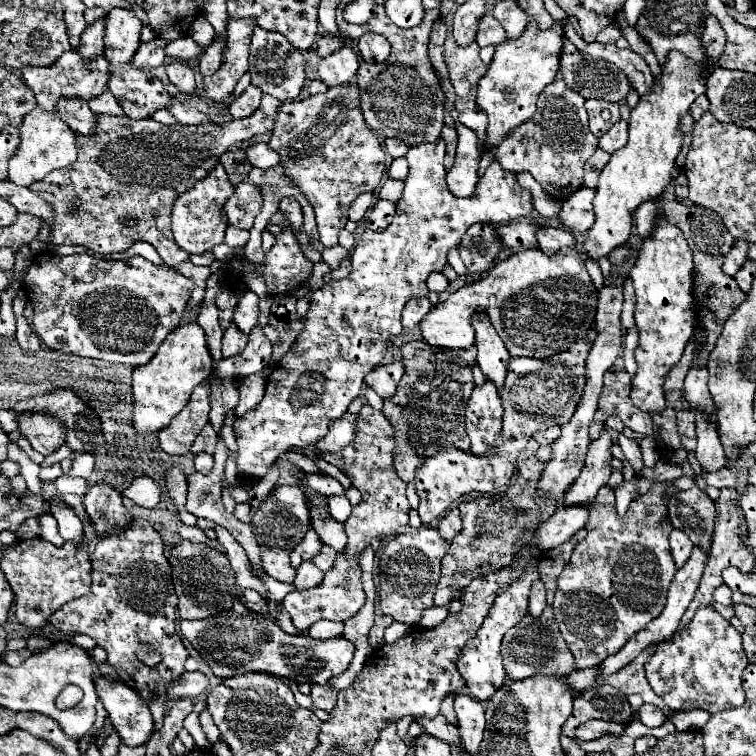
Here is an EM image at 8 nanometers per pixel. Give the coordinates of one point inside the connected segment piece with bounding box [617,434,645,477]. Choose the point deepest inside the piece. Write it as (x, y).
(630, 446)

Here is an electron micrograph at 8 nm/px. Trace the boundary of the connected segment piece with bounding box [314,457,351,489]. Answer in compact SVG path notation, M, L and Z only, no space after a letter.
M318 457L314 458L314 462L316 463L321 472L330 475L339 482L341 482L345 489L348 489L351 486L350 479L345 474L343 474L337 467L325 462Z

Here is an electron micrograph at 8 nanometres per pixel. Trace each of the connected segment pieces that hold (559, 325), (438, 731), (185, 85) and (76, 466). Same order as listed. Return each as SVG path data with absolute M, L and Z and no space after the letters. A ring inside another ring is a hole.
M561 248L555 256L545 256L539 250L523 250L511 254L507 260L495 264L485 278L473 284L465 284L457 292L453 292L445 302L433 306L429 316L421 322L421 334L427 344L441 346L441 348L471 348L475 344L475 330L471 326L471 318L475 312L485 312L495 326L497 334L505 340L511 356L529 356L529 358L551 358L569 350L575 342L587 336L593 328L595 312L597 312L599 292L587 274L585 262L575 248ZM517 344L539 344L537 348L525 348Z
M437 714L435 718L415 718L415 722L425 730L429 732L431 736L443 740L443 742L449 742L449 744L455 744L455 726L449 724L445 720L443 714Z
M185 62L169 64L167 66L167 76L183 94L193 94L195 92L195 76L193 76L193 70Z
M73 454L73 464L69 468L69 476L81 476L81 478L89 478L91 470L93 470L93 456L91 454Z

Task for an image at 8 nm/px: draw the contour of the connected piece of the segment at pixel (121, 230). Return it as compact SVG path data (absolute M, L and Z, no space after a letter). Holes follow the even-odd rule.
M263 94L261 100L261 108L239 122L225 122L225 124L215 124L215 122L207 122L207 124L173 124L173 126L165 126L153 118L143 118L143 120L133 120L129 116L97 116L97 128L95 128L95 136L81 136L77 134L77 144L81 146L81 152L75 160L75 164L71 164L69 168L59 168L57 172L51 172L49 176L45 176L45 180L39 180L37 184L31 184L29 190L37 192L43 200L47 200L53 206L55 218L53 224L43 222L37 234L37 240L41 240L43 244L79 244L85 246L97 254L111 254L111 252L125 252L133 242L143 240L155 246L155 250L161 254L161 258L165 260L167 266L177 266L183 260L189 260L189 254L185 250L181 250L171 234L171 208L173 202L187 192L191 186L195 186L195 182L199 182L201 178L205 178L217 164L219 164L219 156L223 152L227 152L231 146L235 146L237 142L249 140L255 134L263 134L263 132L271 132L273 130L273 122L277 116L277 108L281 102L277 102L273 96ZM67 198L79 198L81 200L81 208L77 214L71 214L67 208ZM123 218L133 218L135 224L125 226Z

